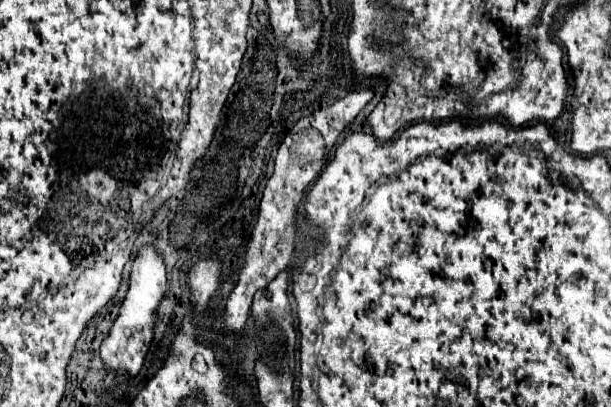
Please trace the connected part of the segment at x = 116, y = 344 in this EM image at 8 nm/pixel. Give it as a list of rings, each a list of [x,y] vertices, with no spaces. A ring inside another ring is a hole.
[[[147,245],[143,251],[139,251],[133,269],[131,269],[131,281],[125,301],[121,303],[119,317],[115,319],[107,339],[99,347],[99,355],[103,359],[103,365],[109,371],[123,371],[127,377],[135,377],[145,361],[145,355],[149,351],[151,339],[153,339],[153,325],[155,325],[155,309],[159,301],[163,299],[167,289],[167,271],[161,255],[155,247]]]

